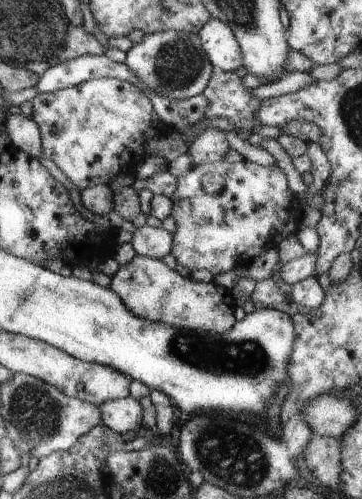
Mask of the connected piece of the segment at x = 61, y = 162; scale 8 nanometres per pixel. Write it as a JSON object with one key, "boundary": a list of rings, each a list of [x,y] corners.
{"boundary":[[[96,78],[55,92],[40,93],[32,101],[31,118],[41,131],[43,155],[51,159],[72,183],[80,189],[108,185],[110,177],[120,173],[136,173],[136,167],[147,154],[144,143],[165,134],[165,125],[153,108],[151,99],[132,84],[114,78]]]}

